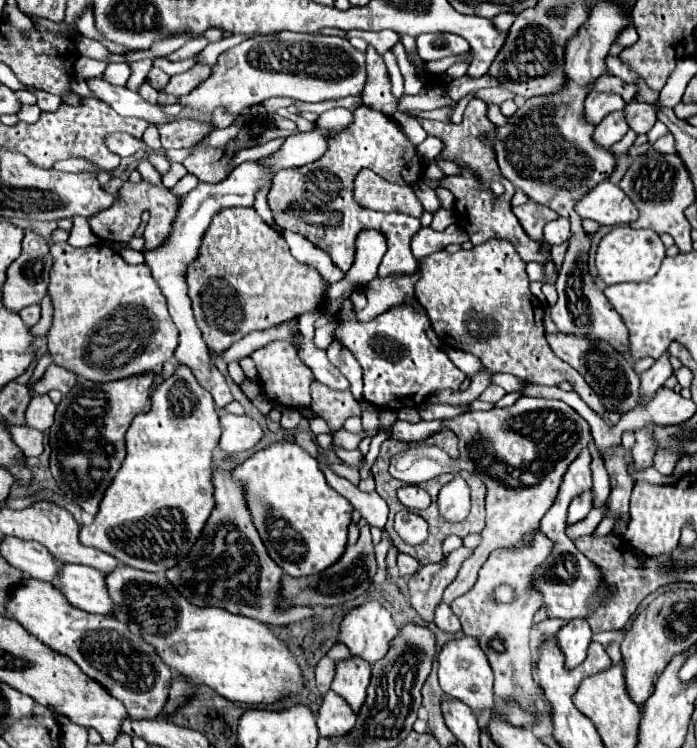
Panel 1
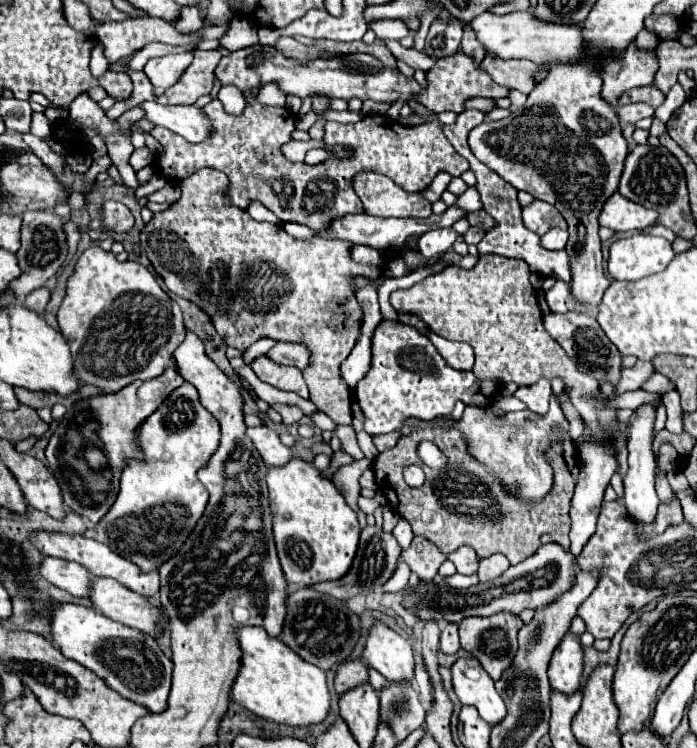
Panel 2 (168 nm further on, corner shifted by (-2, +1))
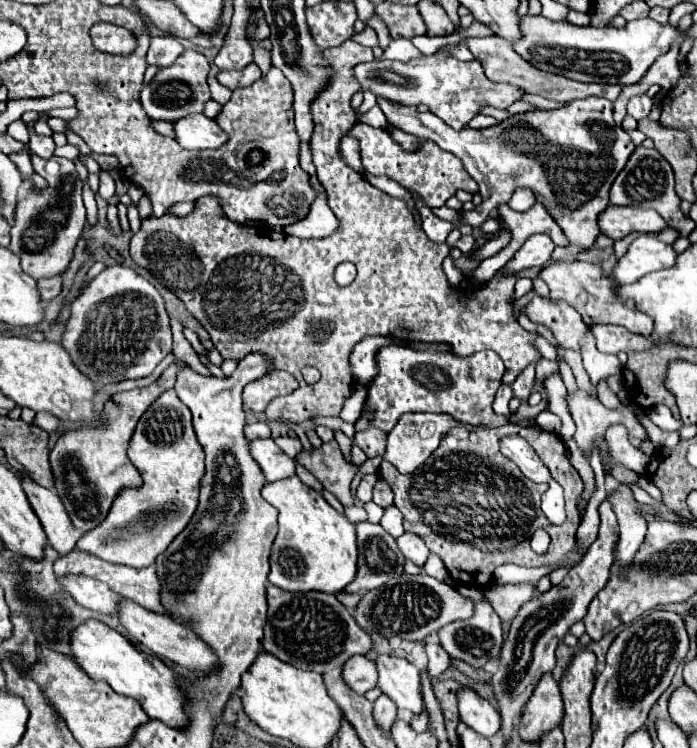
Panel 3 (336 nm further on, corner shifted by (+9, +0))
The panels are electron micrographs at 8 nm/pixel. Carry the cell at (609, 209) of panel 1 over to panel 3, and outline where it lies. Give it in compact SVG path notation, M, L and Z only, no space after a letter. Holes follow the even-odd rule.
M608 206L600 214L598 224L602 232L612 240L622 240L630 232L654 234L668 228L668 224L658 212L644 208L630 208L630 206Z

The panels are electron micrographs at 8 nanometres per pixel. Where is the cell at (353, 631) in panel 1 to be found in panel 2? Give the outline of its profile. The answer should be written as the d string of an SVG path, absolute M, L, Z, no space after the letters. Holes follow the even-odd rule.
M381 621L367 629L367 643L361 655L389 681L413 679L413 653L409 639L395 633Z

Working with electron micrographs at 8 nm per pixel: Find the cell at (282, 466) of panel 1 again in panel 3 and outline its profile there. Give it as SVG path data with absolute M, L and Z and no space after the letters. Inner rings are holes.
M298 476L266 484L262 488L262 496L266 502L270 502L274 508L278 508L278 536L272 544L270 554L270 576L268 580L274 586L280 586L288 592L326 592L326 594L340 594L344 588L356 578L356 558L358 558L358 546L356 546L356 526L344 516L338 514L320 492L304 486Z

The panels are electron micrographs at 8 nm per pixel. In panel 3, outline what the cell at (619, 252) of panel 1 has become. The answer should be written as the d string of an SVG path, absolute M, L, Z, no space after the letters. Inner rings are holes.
M638 236L630 250L626 252L624 258L620 258L612 270L612 278L624 286L624 284L634 284L642 276L662 270L662 268L672 268L676 264L678 254L670 244L664 244L656 236Z

